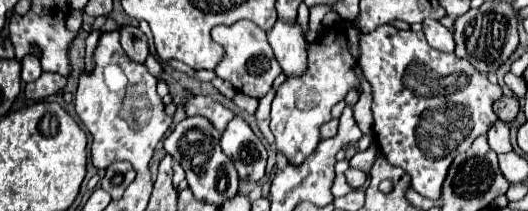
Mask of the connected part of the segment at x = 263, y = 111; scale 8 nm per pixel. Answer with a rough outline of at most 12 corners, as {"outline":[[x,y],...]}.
{"outline":[[271,89],[258,101],[256,123],[268,143],[274,143],[270,131],[270,103],[276,91]]}

